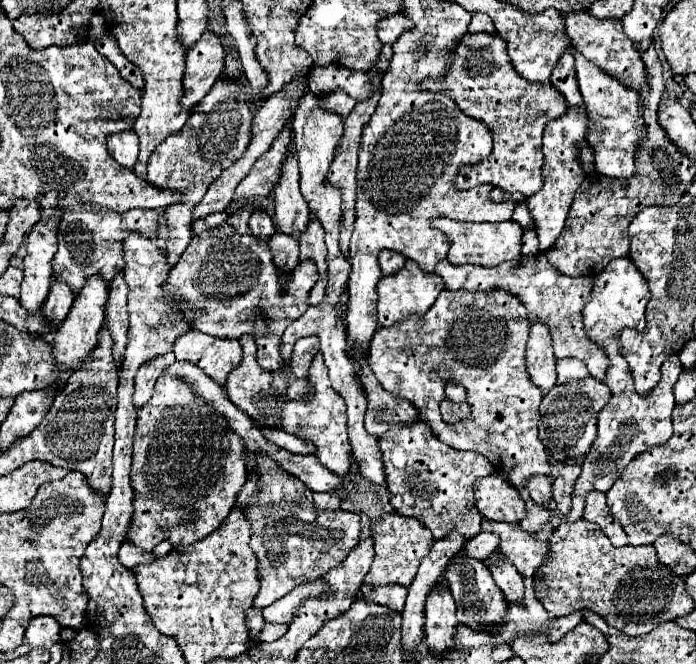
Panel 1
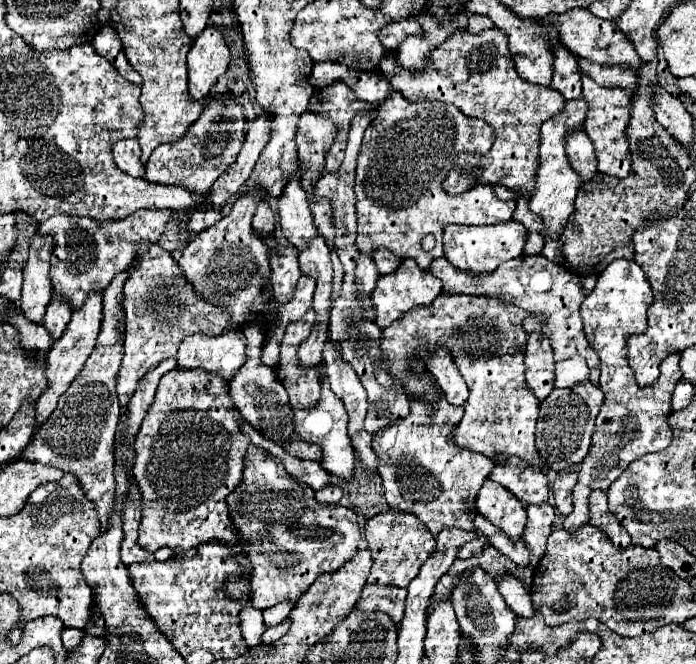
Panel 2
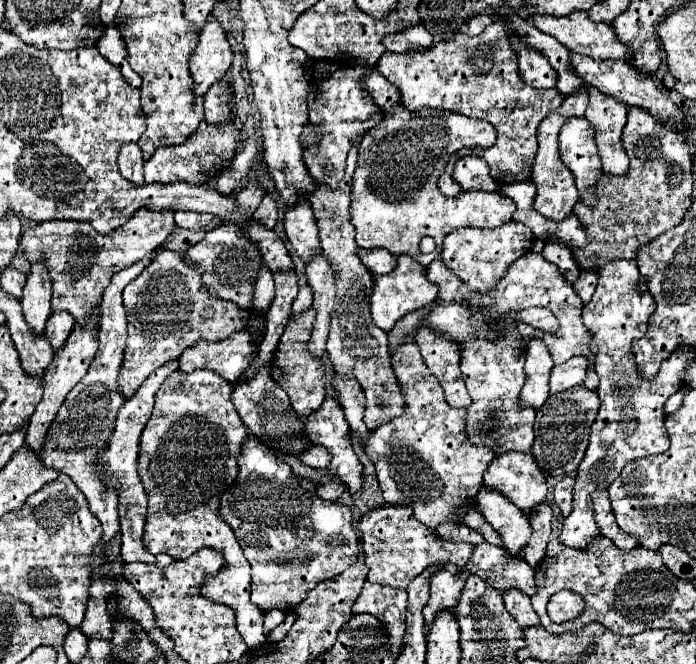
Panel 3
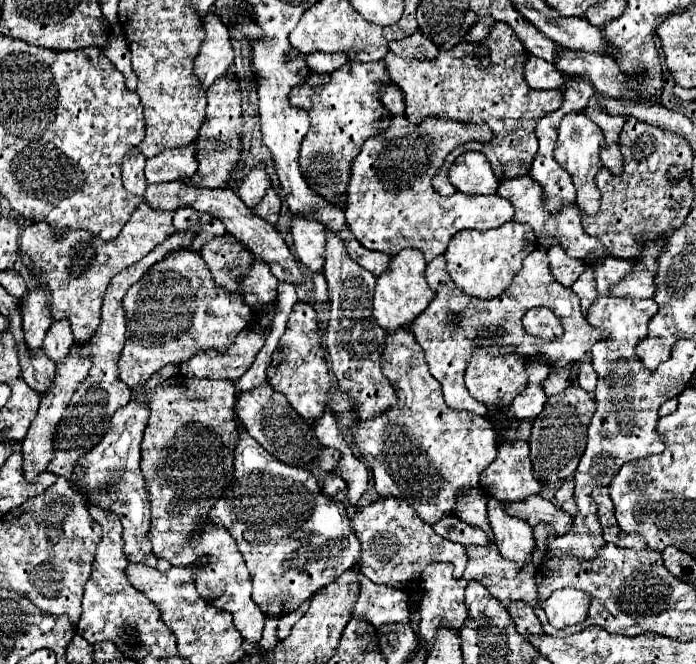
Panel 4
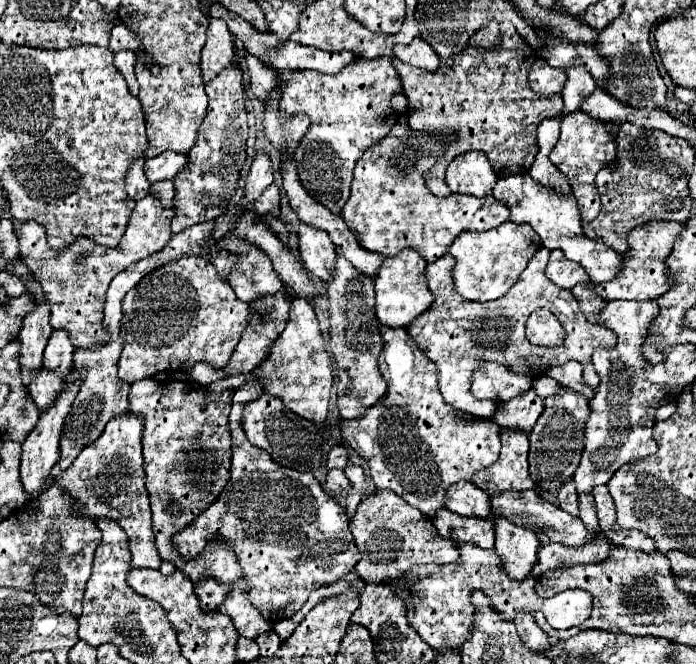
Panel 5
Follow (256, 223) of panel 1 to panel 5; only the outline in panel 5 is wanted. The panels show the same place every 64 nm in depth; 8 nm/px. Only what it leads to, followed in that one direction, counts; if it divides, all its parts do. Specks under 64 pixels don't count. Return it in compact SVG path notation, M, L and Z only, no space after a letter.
M272 184L264 190L264 194L254 202L254 210L256 214L262 218L266 216L272 216L272 218L278 218L280 216L280 196L278 196L278 188Z

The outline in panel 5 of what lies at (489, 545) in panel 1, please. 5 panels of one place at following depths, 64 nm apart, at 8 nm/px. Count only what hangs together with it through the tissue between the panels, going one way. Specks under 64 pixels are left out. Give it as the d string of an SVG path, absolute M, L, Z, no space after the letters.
M374 490L364 502L360 502L354 518L350 520L350 532L358 544L362 560L356 564L356 574L366 582L386 584L398 580L410 566L420 564L450 564L460 560L456 542L438 536L432 520L422 516L392 490Z

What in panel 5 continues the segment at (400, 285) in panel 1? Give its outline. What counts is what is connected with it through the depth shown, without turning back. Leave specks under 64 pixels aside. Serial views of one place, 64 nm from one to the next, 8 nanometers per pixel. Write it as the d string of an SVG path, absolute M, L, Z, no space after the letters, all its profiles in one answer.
M404 248L400 254L386 258L380 266L378 276L374 278L376 284L376 318L380 324L388 328L406 328L414 318L418 318L424 310L430 308L434 296L426 284L426 260L414 250Z

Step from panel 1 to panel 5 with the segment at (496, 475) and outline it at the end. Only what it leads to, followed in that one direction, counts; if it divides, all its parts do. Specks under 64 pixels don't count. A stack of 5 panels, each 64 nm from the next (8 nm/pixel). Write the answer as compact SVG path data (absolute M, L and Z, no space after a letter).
M494 516L496 552L508 572L516 580L524 580L536 564L536 552L540 548L538 536L524 526L516 526L504 516Z

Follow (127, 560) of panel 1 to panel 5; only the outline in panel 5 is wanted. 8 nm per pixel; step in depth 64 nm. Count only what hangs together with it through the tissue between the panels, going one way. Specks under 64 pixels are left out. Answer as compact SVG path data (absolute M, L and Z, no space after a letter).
M124 412L106 424L102 436L86 446L74 464L62 472L56 482L76 500L74 508L88 518L114 518L128 534L132 554L130 568L160 568L162 560L154 546L152 518L148 492L144 486L142 468L142 430L144 420L138 414Z

